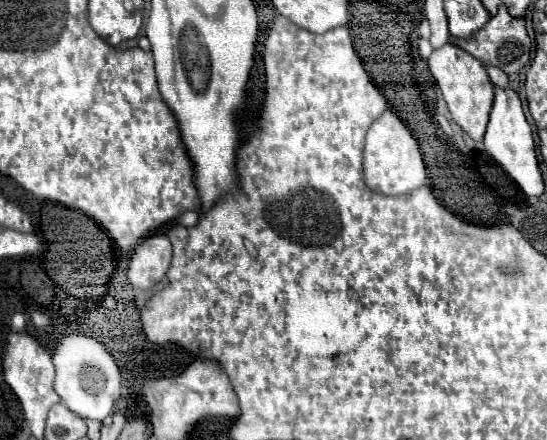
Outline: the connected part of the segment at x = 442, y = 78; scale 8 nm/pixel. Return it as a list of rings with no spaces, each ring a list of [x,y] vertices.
[[[445,44],[443,48],[435,50],[427,62],[429,62],[429,70],[431,70],[437,86],[443,92],[451,118],[463,128],[463,132],[467,132],[471,136],[471,140],[475,140],[475,142],[483,140],[489,112],[493,106],[493,98],[495,98],[495,94],[493,94],[495,88],[487,76],[485,66],[481,62],[477,62],[477,58],[473,58],[469,52],[453,46],[453,44]]]

